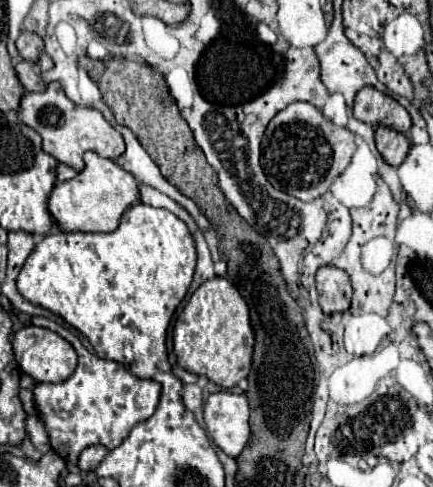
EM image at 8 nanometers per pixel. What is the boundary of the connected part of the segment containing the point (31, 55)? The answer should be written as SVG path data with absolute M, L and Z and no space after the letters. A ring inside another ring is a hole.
M22 32L20 38L16 40L16 46L18 46L18 52L20 52L22 58L26 58L32 64L36 64L38 56L44 50L44 40L34 32Z

